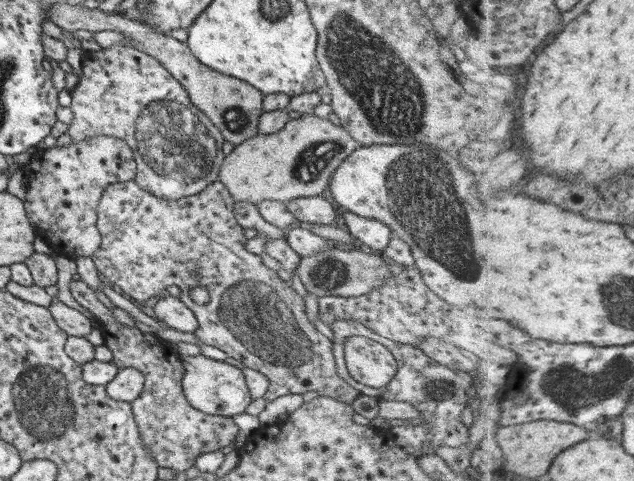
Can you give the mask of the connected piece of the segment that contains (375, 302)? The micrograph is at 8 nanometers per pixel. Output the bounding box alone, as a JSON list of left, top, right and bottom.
[317,266,454,347]

